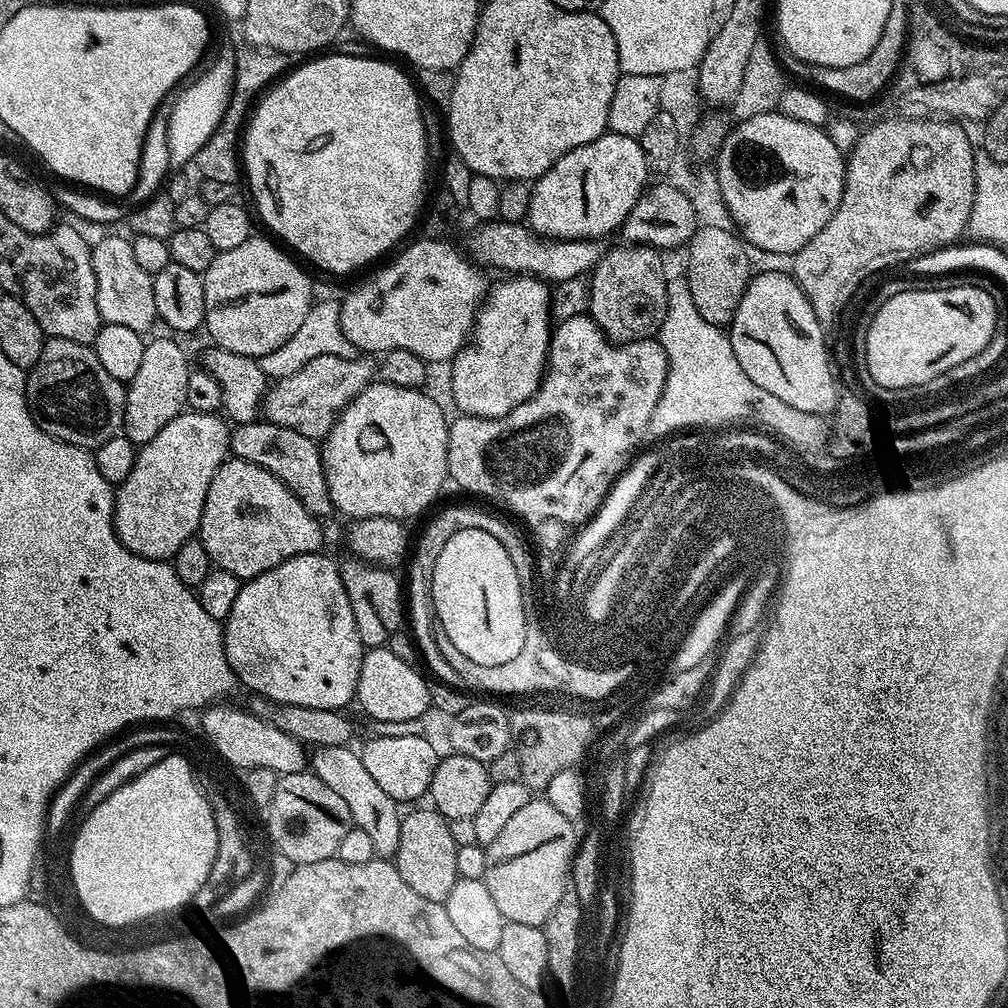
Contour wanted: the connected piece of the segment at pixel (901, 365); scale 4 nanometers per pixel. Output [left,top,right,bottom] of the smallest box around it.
[866,288,996,388]

